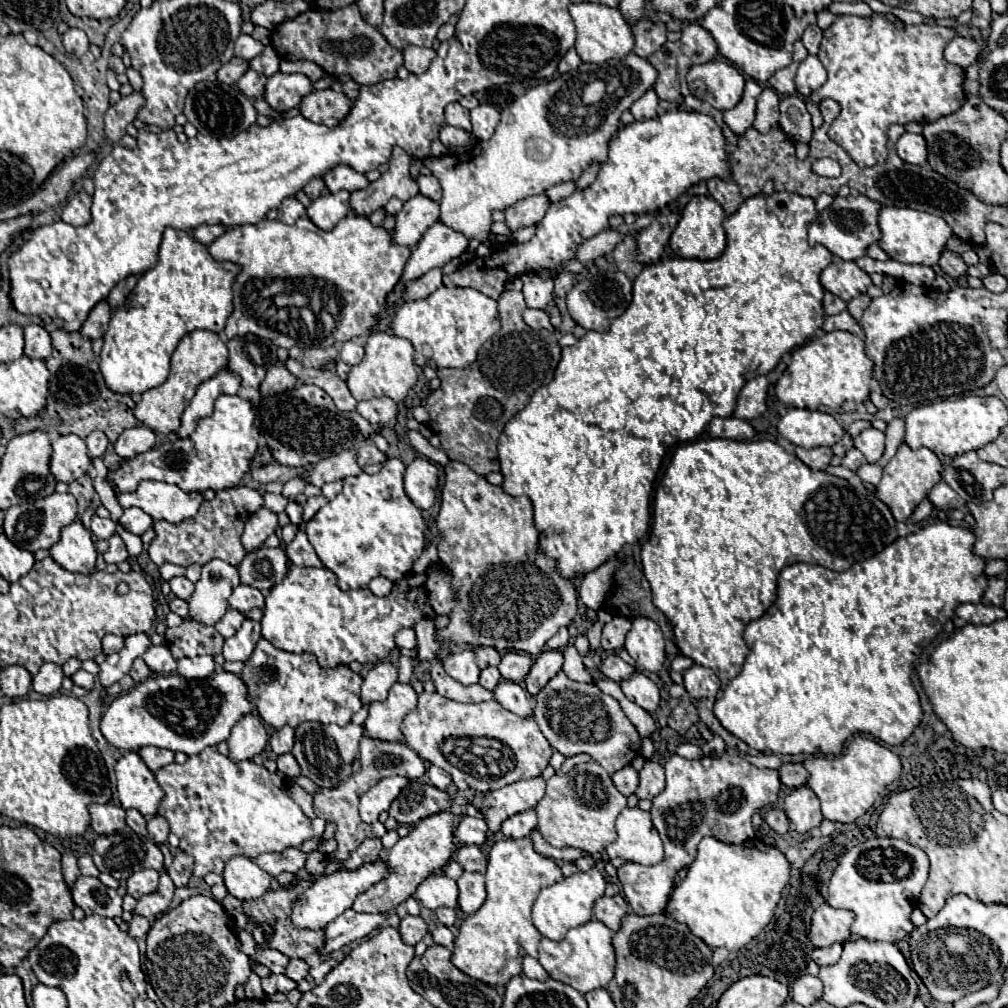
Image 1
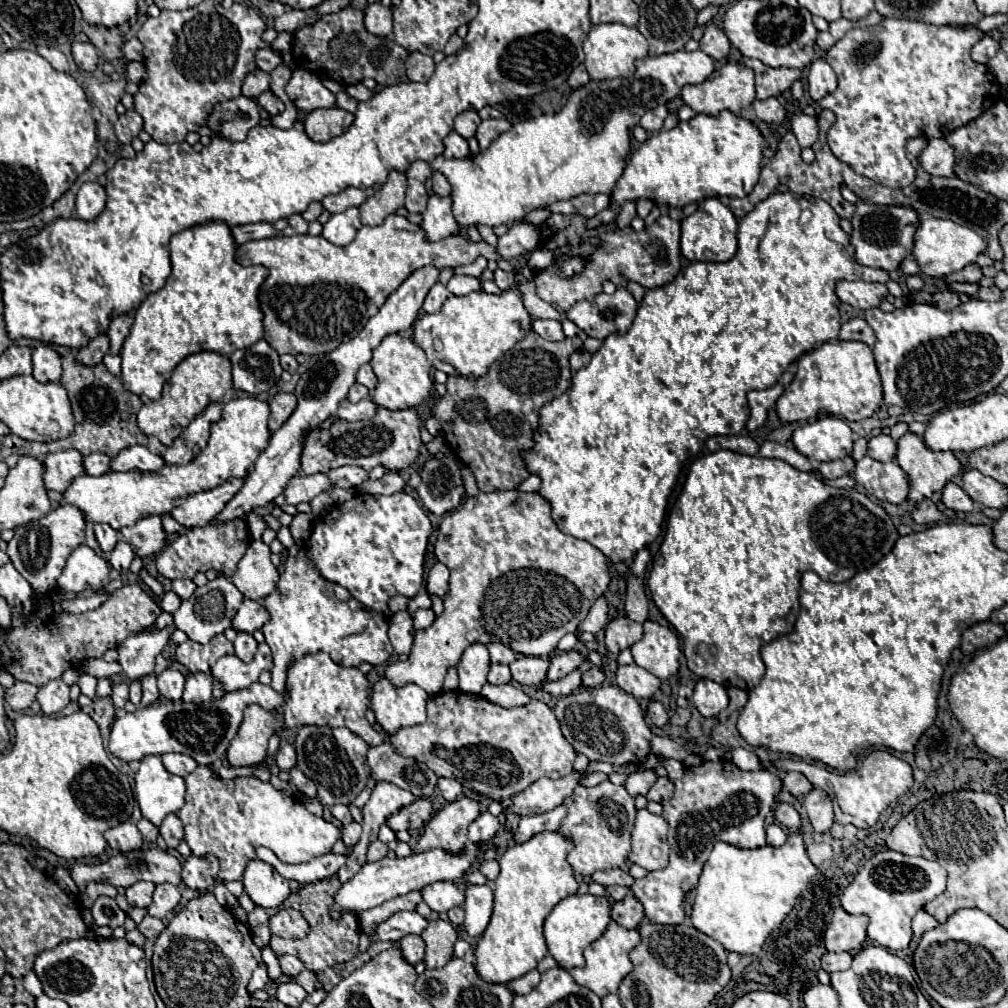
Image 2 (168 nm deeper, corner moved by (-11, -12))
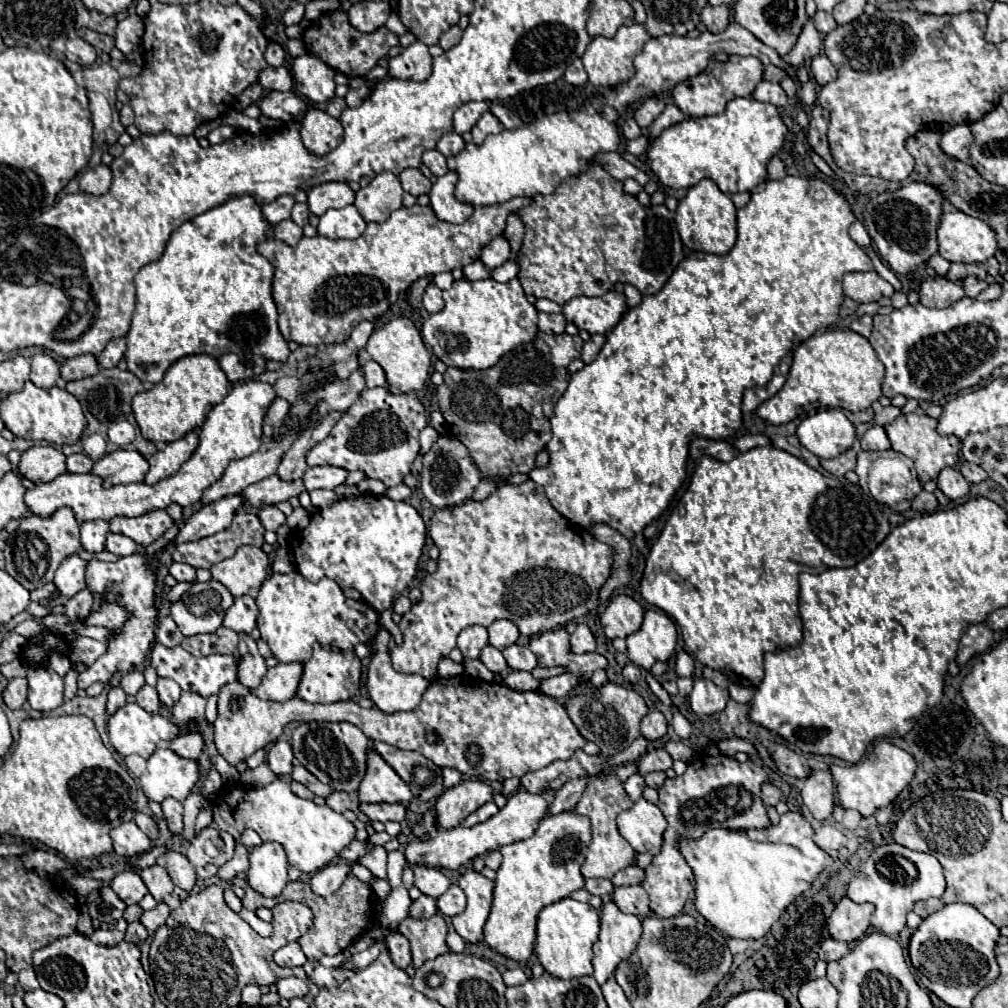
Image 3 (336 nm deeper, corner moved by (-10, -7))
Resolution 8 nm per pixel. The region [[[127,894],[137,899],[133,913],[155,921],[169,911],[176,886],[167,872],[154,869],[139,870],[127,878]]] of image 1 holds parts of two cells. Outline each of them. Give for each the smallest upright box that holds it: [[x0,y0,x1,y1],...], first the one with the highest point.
[[127,869,160,899],[133,871,176,921]]

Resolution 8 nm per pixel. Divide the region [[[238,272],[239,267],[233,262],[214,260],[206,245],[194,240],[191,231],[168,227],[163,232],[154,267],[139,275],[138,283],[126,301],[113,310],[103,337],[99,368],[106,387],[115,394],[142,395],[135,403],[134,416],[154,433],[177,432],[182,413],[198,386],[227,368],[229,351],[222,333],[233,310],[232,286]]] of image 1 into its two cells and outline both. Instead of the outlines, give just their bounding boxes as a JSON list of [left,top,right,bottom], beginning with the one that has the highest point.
[[98,228,239,394],[134,330,229,435]]

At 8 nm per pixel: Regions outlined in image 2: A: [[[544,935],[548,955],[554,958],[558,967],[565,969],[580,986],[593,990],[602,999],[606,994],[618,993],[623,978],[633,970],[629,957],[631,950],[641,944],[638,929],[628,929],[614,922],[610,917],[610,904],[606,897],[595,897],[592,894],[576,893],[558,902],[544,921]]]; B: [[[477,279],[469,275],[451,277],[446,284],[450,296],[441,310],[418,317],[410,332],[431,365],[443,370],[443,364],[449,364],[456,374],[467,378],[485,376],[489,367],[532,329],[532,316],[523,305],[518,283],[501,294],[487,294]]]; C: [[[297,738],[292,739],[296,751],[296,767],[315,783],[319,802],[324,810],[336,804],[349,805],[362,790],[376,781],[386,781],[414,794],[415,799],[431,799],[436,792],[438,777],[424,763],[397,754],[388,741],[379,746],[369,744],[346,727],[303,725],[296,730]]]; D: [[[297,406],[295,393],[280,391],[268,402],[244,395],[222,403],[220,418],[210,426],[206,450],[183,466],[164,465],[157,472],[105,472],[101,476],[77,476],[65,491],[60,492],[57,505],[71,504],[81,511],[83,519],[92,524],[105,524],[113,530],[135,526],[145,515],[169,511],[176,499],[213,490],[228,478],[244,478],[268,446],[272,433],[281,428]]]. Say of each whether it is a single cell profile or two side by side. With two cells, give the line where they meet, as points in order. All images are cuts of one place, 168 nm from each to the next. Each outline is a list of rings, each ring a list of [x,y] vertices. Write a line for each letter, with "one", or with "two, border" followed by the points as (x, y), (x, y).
A: two, border (611, 919), (598, 938), (583, 951), (585, 963), (580, 967), (567, 970)
B: two, border (481, 289), (464, 295), (450, 295)
C: two, border (369, 747), (365, 757), (371, 774), (371, 780)
D: two, border (268, 402), (269, 415), (267, 426), (271, 433)

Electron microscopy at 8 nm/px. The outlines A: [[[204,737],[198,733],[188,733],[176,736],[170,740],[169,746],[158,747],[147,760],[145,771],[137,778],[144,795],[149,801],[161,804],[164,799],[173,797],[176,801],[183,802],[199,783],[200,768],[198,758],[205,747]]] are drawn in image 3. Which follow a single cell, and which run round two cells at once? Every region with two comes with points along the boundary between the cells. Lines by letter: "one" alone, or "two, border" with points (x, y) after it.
A: two, border (169, 746), (179, 756), (196, 761)

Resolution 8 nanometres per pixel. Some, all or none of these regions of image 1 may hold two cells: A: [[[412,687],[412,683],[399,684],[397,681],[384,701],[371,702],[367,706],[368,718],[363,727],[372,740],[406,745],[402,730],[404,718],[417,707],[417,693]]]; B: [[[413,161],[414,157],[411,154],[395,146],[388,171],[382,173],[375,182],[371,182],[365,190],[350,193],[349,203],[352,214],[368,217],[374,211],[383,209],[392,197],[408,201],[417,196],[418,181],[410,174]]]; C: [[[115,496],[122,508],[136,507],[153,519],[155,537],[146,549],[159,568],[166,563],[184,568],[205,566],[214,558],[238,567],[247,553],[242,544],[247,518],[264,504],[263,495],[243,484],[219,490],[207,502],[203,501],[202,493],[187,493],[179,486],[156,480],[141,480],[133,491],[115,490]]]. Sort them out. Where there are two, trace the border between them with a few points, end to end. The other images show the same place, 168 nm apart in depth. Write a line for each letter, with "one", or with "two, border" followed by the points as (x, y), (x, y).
A: one
B: one
C: two, border (202, 500), (198, 511), (194, 515), (178, 522), (170, 522), (165, 519), (153, 521)

